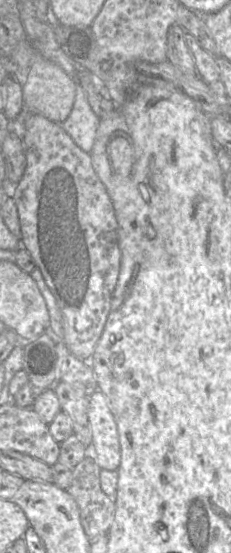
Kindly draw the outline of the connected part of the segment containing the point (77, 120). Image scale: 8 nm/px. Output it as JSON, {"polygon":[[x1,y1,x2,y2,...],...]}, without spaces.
{"polygon":[[79,82,76,86,76,96,73,108,67,119,60,125,77,146,84,152,91,153,100,119,90,107,83,87]]}

